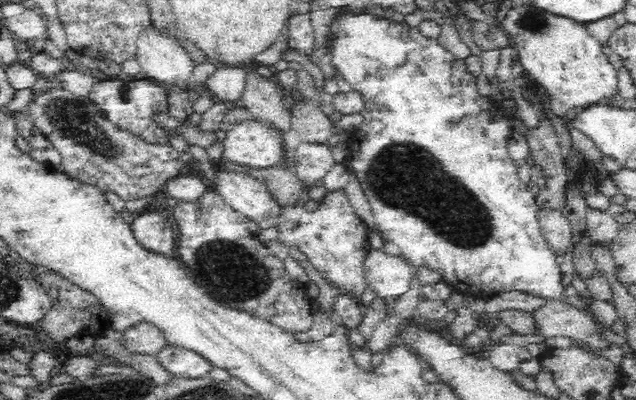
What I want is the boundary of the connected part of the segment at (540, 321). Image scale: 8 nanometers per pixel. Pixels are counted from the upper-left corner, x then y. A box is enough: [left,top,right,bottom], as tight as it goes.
[533,300,612,350]

